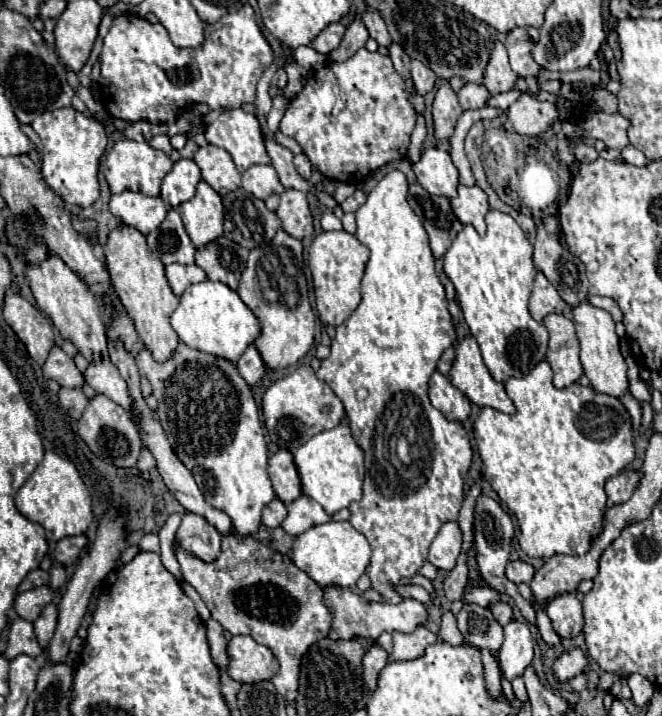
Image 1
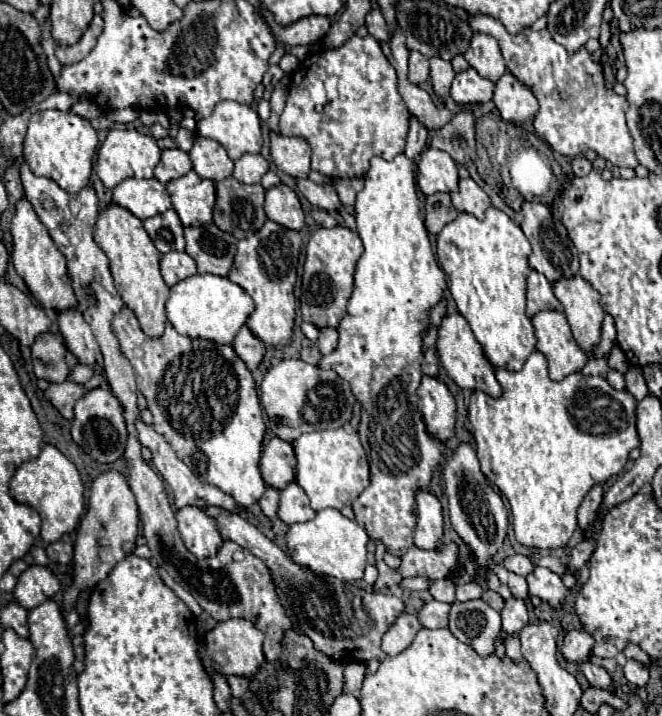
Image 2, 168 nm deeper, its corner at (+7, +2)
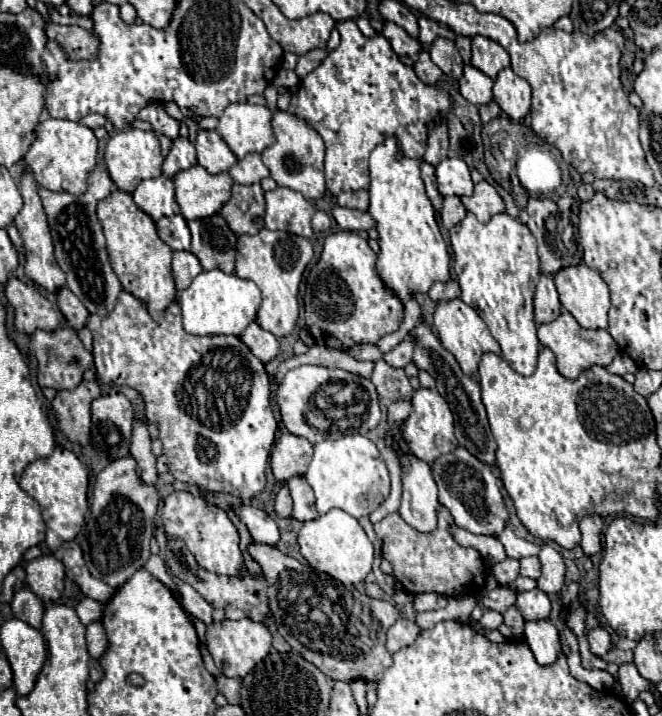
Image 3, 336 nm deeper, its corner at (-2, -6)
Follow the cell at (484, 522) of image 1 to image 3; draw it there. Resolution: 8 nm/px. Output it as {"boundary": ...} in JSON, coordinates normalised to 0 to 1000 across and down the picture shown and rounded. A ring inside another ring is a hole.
{"boundary":[[[690,624],[684,627],[684,633],[660,638],[660,644],[654,647],[654,669],[663,680],[663,703],[681,714],[690,736],[705,739],[718,747],[745,750],[751,750],[760,742],[769,719],[757,694],[754,669],[733,647],[715,638],[702,624]]]}

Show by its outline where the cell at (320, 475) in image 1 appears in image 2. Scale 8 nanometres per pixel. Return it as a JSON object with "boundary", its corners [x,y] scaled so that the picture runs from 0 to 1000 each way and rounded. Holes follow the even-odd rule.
{"boundary":[[[511,596],[511,599],[459,605],[441,619],[441,624],[450,644],[447,672],[468,694],[468,705],[474,714],[495,708],[517,711],[520,705],[529,705],[544,691],[544,686],[559,675],[553,633],[547,627],[538,602],[523,602],[520,596]]]}

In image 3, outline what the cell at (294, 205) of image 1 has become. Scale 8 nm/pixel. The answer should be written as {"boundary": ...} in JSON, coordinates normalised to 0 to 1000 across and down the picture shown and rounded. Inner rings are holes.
{"boundary":[[[415,261],[400,270],[400,320],[434,323],[467,334],[473,328],[473,297],[473,284],[443,264]]]}

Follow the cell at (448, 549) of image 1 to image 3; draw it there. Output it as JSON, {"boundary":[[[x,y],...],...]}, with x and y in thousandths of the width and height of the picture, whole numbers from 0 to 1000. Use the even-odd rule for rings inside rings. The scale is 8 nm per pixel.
{"boundary":[[[606,633],[606,672],[609,691],[603,719],[630,742],[648,744],[660,736],[660,677],[645,644],[624,638],[624,633]]]}

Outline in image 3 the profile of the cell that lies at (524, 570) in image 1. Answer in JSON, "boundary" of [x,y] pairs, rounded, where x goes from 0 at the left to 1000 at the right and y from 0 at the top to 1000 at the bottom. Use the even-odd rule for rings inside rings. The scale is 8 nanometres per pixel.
{"boundary":[[[793,778],[787,781],[787,806],[802,806],[802,809],[814,809],[817,803],[817,786],[811,778]]]}

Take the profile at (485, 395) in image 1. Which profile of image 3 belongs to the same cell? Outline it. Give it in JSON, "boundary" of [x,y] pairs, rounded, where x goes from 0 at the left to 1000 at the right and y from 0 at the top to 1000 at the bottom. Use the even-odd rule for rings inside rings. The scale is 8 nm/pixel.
{"boundary":[[[681,418],[681,420],[660,420],[660,429],[657,429],[657,437],[654,437],[654,454],[660,457],[660,465],[663,465],[663,473],[669,479],[669,485],[690,501],[690,507],[696,510],[696,515],[705,521],[705,524],[718,524],[721,521],[721,513],[724,513],[724,504],[727,504],[727,496],[733,490],[745,490],[745,493],[757,493],[757,485],[754,479],[745,473],[745,468],[739,465],[733,448],[724,443],[724,437],[702,426],[696,418]]]}

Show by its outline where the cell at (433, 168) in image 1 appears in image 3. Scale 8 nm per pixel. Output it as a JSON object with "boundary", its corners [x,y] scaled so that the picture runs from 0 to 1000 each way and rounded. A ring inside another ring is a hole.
{"boundary":[[[693,219],[666,225],[657,236],[657,247],[666,272],[693,272],[693,275],[715,272],[715,253],[708,244],[708,233]]]}

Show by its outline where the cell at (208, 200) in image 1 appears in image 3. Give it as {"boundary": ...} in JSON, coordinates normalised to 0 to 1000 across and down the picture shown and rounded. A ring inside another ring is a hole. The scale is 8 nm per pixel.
{"boundary":[[[292,230],[264,242],[264,275],[273,289],[273,300],[285,306],[307,306],[331,297],[346,281],[352,250],[346,242],[319,244],[304,230]]]}

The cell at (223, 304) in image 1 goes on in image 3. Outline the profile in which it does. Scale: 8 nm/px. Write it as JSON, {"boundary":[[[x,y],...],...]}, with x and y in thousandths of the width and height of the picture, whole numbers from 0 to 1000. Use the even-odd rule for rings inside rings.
{"boundary":[[[334,376],[304,378],[292,395],[270,409],[270,423],[276,432],[276,457],[289,468],[364,468],[370,457],[385,448],[388,432],[394,426],[391,401],[364,390],[355,381],[337,381]]]}

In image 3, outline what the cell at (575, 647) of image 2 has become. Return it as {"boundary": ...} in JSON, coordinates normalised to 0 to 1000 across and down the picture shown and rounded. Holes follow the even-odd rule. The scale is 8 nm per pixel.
{"boundary":[[[908,873],[899,876],[899,878],[893,878],[893,881],[887,884],[887,892],[890,892],[893,909],[896,909],[902,918],[914,918],[914,915],[920,912],[920,906],[926,904],[920,881],[917,881],[914,876],[908,876]]]}

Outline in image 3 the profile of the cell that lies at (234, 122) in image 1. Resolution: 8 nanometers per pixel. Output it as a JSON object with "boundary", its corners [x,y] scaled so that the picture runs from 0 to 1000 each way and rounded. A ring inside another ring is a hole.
{"boundary":[[[352,144],[334,161],[328,183],[355,219],[367,222],[373,214],[394,214],[412,200],[409,163],[412,158],[400,147]]]}

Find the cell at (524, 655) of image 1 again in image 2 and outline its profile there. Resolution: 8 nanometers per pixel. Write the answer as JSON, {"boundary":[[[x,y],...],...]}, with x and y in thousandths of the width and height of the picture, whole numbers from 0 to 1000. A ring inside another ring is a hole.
{"boundary":[[[767,837],[758,851],[758,881],[767,890],[782,890],[785,878],[798,870],[798,845],[782,837]]]}

